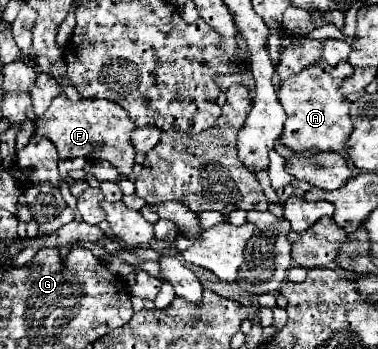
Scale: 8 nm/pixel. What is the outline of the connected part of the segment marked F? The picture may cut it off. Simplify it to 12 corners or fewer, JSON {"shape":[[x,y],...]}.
{"shape":[[58,94],[36,116],[60,160],[130,176],[134,122],[118,104]]}

